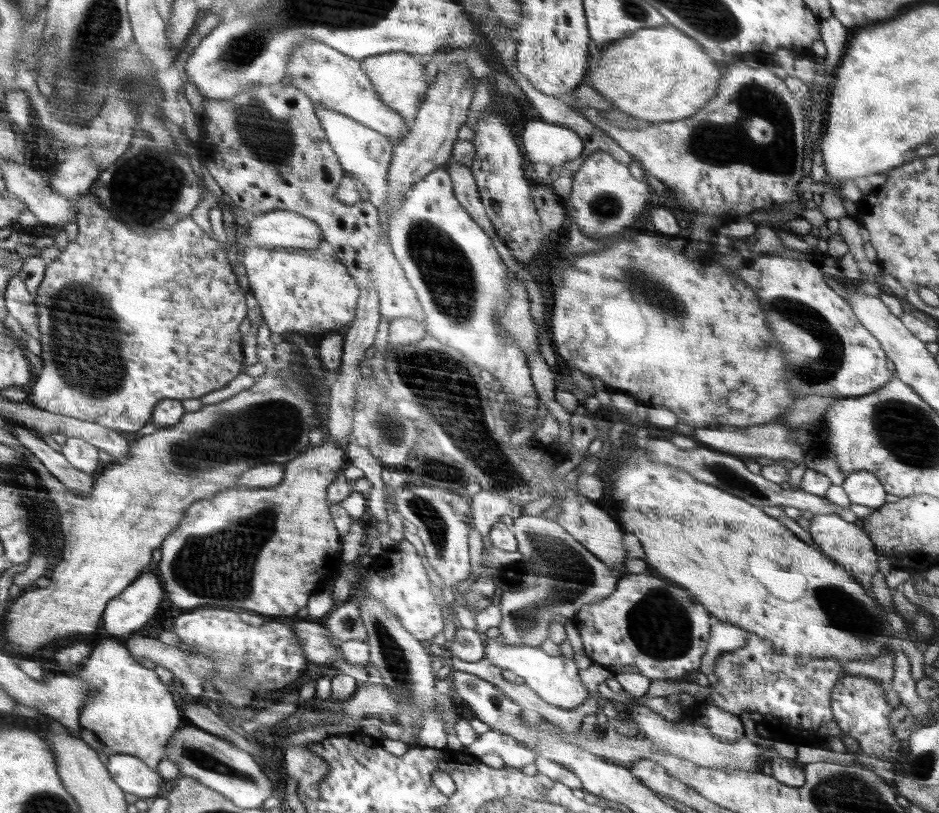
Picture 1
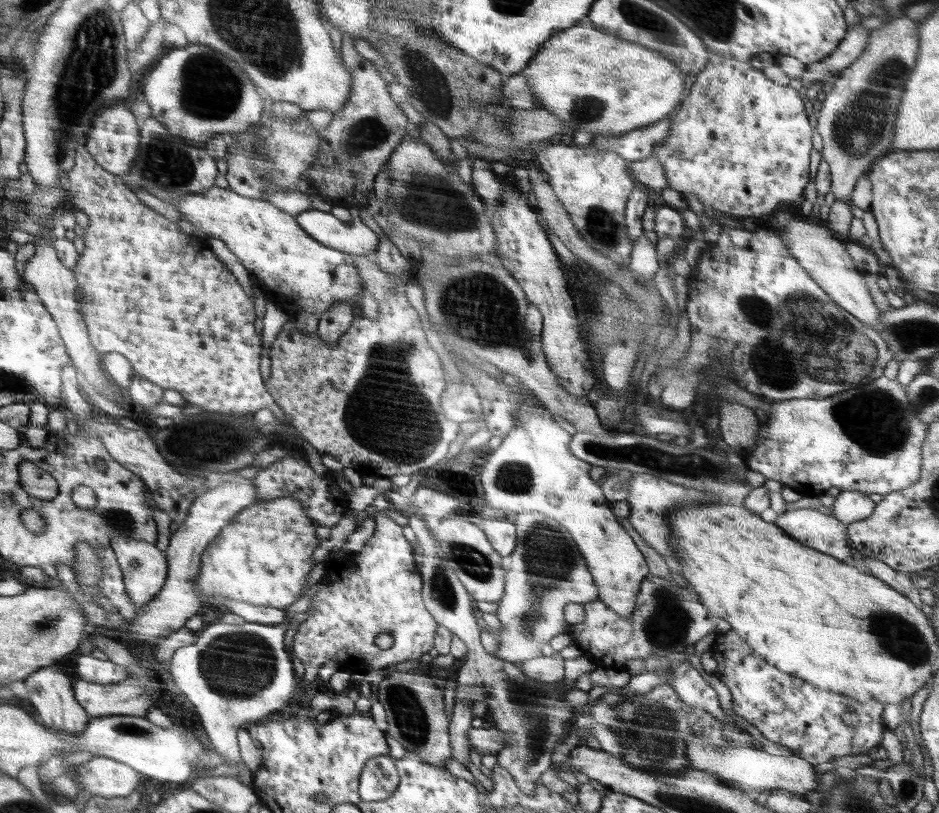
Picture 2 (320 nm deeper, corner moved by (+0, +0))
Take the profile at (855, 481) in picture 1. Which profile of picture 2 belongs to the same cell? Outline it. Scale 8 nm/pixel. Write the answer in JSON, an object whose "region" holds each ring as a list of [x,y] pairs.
{"region":[[[842,491],[836,497],[832,509],[832,517],[848,526],[854,522],[864,520],[870,517],[874,510],[875,504],[864,493],[857,491]]]}

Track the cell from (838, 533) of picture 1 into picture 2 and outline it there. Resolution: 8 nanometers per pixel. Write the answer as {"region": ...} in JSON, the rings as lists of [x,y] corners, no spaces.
{"region":[[[816,509],[786,511],[773,524],[796,542],[837,560],[844,561],[855,552],[847,537],[847,526]]]}

